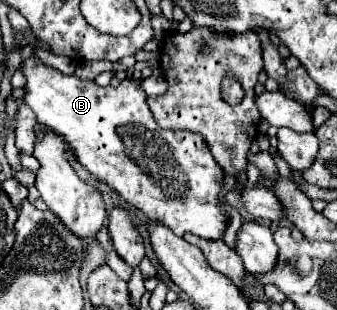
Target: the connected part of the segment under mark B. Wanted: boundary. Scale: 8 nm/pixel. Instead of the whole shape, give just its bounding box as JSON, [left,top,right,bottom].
[22,55,226,239]

